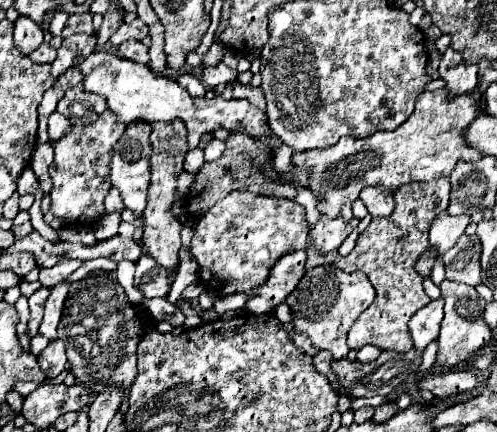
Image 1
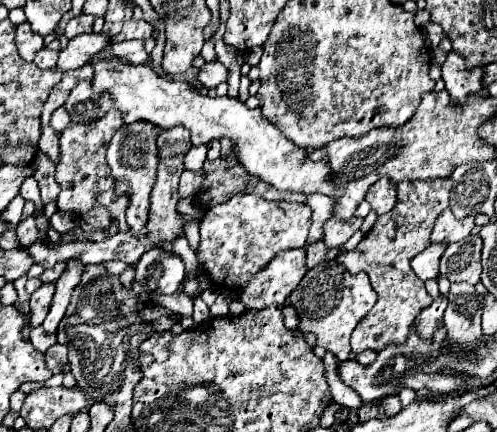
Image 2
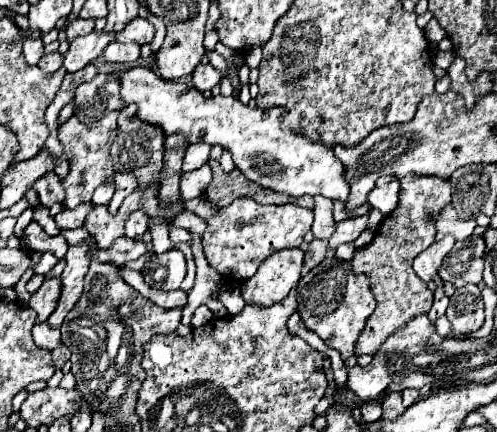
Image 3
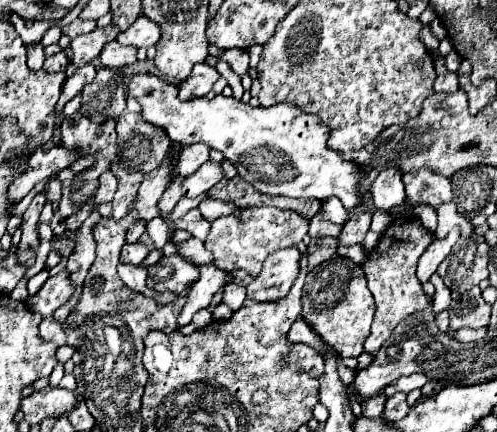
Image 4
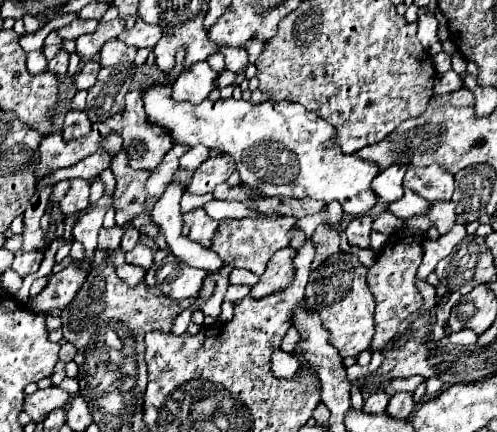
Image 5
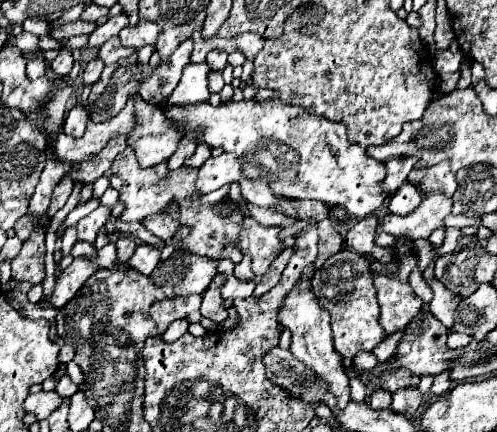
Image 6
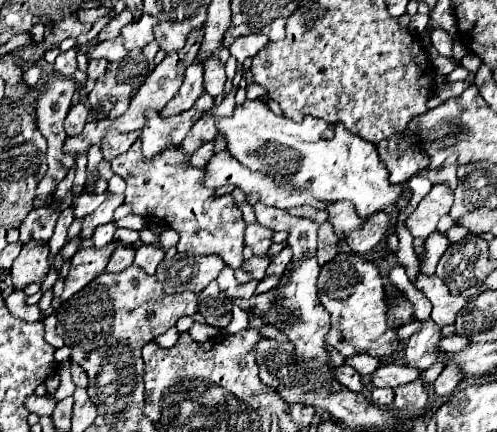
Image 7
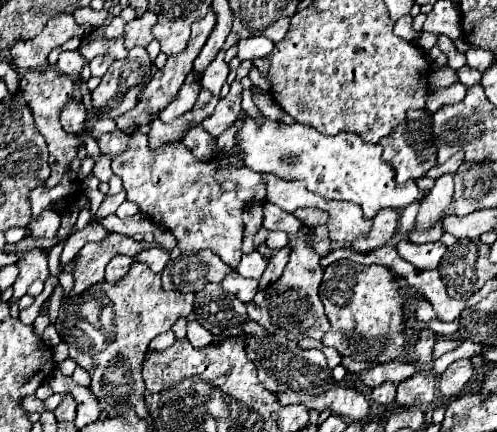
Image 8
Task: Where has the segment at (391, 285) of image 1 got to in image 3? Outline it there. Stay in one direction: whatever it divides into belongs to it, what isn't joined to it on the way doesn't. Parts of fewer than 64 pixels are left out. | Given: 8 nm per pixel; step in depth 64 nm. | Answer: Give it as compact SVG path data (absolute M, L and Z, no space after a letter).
M404 176L400 184L402 190L398 208L382 222L374 240L368 246L360 248L350 262L354 270L360 270L370 278L370 290L378 302L374 314L366 322L364 332L358 338L356 356L374 356L380 344L390 334L394 334L396 328L432 308L432 292L412 270L412 260L434 242L436 216L450 202L450 180L436 176Z

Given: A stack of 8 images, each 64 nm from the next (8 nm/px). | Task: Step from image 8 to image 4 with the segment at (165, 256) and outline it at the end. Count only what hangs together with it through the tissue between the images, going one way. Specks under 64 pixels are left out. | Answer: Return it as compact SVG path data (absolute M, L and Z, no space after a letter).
M140 242L124 244L122 254L120 254L120 262L122 264L142 264L148 258L148 254L150 254L150 250Z

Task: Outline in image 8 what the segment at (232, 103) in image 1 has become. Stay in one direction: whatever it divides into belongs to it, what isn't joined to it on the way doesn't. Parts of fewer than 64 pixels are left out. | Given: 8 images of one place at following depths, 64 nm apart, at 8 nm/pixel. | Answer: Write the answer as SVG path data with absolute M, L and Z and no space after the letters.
M248 116L236 134L236 142L242 148L244 162L254 172L270 172L286 180L304 180L306 188L320 194L326 200L350 200L356 202L366 218L374 218L386 206L406 208L412 202L422 202L430 190L420 190L416 180L408 184L396 182L394 168L382 160L382 146L360 140L356 134L324 136L312 126L304 124L278 124L264 118L264 126L258 128Z

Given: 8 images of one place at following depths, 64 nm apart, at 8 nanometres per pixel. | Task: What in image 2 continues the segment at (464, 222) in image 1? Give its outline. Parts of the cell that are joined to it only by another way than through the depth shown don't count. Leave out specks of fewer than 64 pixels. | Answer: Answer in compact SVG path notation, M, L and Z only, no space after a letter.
M446 208L438 220L436 220L436 226L434 226L434 232L432 232L432 242L458 242L458 240L464 240L466 236L470 236L474 228L474 218L464 218L464 220L458 220L450 208Z

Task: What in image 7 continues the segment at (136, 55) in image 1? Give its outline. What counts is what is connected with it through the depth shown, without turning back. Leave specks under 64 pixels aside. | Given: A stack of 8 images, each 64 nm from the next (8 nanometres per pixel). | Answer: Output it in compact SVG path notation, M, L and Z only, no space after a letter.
M120 36L114 38L114 40L98 42L98 44L94 44L94 46L90 46L90 48L86 50L86 56L88 56L88 58L106 58L106 60L110 60L110 62L122 60L126 54L128 54L128 50L124 48Z

